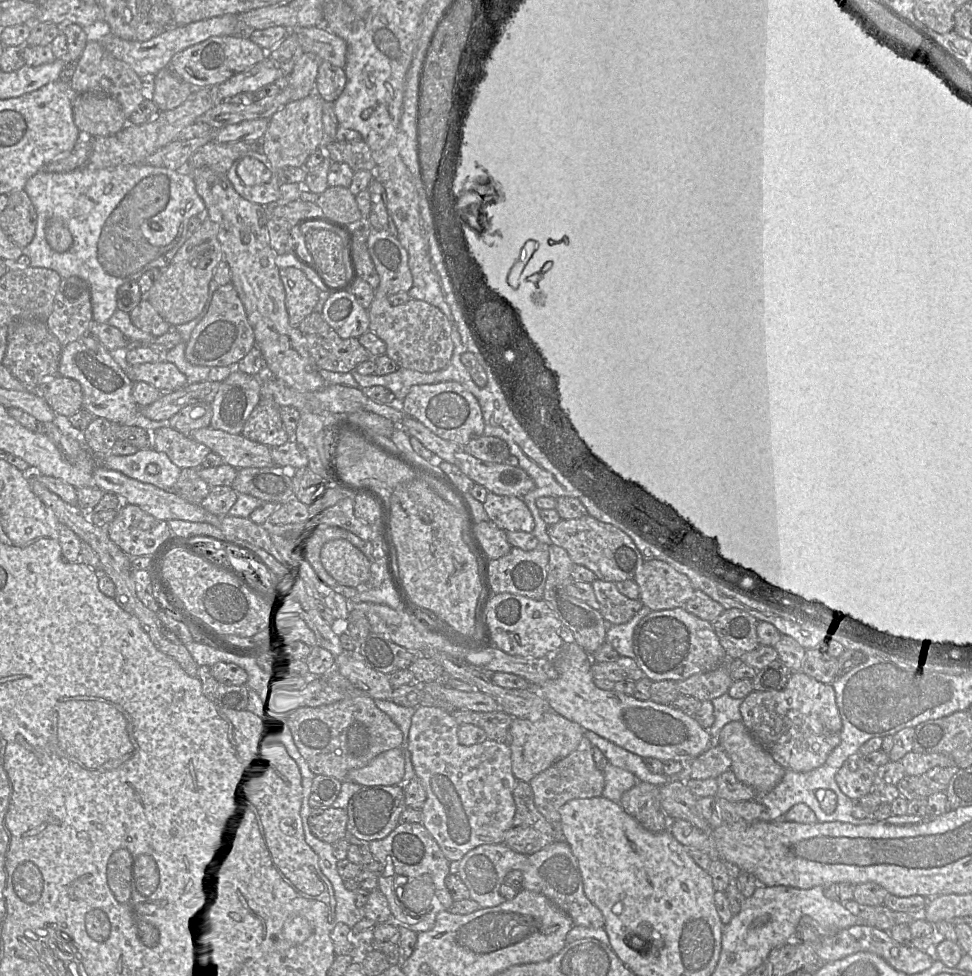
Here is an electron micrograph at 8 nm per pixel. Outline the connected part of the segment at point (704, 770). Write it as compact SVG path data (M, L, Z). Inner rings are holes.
M714 743L691 763L691 779L717 778L731 770L731 759L726 751Z

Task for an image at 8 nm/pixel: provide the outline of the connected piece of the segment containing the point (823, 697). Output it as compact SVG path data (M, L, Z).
M793 672L781 690L752 691L740 705L742 722L753 738L785 770L809 772L822 766L839 744L842 720L830 684Z

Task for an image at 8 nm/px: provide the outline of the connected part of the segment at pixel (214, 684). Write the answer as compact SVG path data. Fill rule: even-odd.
M200 666L198 676L203 694L219 707L233 710L250 710L250 690L246 685L227 685L216 680L211 667Z

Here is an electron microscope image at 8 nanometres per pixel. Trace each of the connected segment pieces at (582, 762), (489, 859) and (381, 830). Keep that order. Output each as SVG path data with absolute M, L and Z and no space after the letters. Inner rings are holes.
M584 736L573 752L536 775L529 782L533 791L534 803L538 811L551 824L555 834L555 841L564 841L559 810L566 802L573 799L602 796L605 786L604 773L595 765L592 748L593 745Z
M484 844L469 851L459 862L450 862L451 872L456 873L470 892L470 899L476 901L481 908L491 908L506 901L500 894L500 887L504 883L505 876L512 870L523 870L528 856L513 851L505 844Z
M401 785L363 786L349 800L347 831L362 842L380 840L388 836L397 825L404 809L405 795Z

